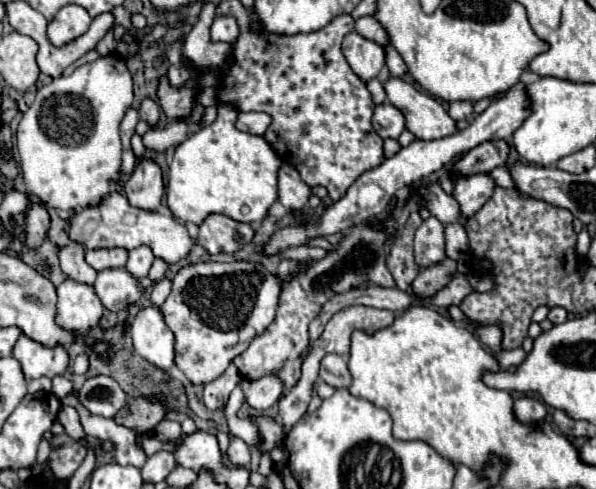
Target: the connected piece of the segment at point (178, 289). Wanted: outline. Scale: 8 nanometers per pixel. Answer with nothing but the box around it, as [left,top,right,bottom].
[159,261,283,385]

